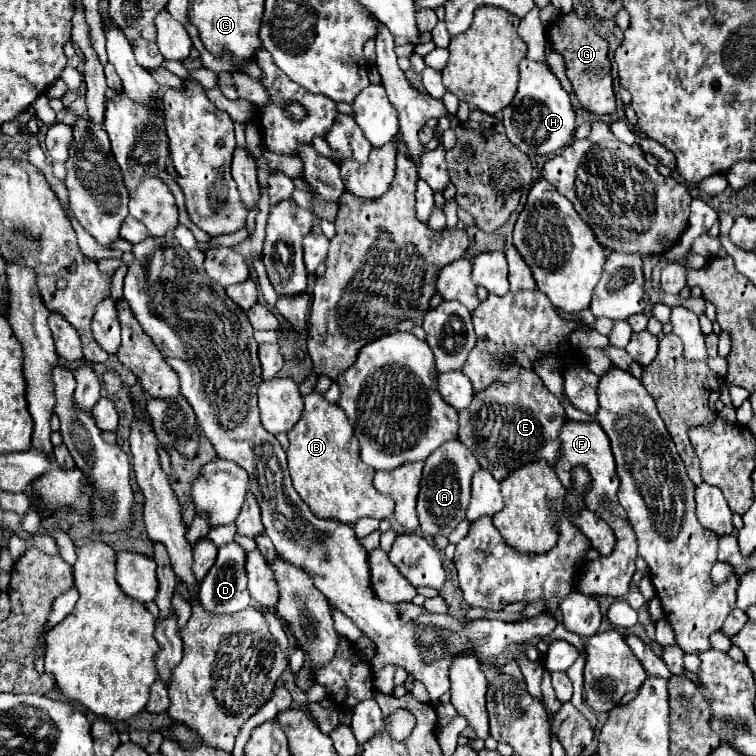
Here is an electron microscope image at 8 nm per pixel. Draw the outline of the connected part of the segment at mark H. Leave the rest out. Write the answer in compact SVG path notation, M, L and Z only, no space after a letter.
M523 59L519 63L519 71L521 81L517 95L513 103L503 109L503 123L509 141L527 155L551 155L565 149L565 145L569 145L573 139L577 127L577 113L569 101L569 93L561 87L553 71L541 61Z

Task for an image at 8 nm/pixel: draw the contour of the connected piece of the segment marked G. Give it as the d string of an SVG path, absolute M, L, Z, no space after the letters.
M569 13L565 17L557 17L553 21L555 29L559 29L561 35L551 33L551 45L553 49L557 49L563 57L565 57L565 65L567 65L567 77L573 85L573 91L577 93L581 107L595 113L595 115L609 115L615 111L615 93L613 93L613 85L611 85L611 65L607 59L607 41L601 39L595 29L587 27L581 19L577 19L575 13Z

